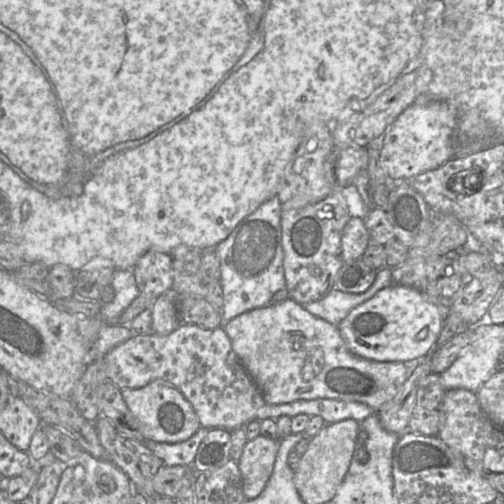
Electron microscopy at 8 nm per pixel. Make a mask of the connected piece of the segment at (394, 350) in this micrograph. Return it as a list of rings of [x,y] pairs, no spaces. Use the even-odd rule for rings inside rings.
[[[391,284],[353,308],[337,328],[349,350],[359,357],[378,362],[409,362],[432,352],[443,322],[442,309],[419,290]]]

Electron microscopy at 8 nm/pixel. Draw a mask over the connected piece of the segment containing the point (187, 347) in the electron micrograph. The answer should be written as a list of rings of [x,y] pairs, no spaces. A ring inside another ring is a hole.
[[[181,323],[168,335],[134,335],[110,350],[104,356],[104,361],[108,380],[121,390],[142,388],[155,380],[174,386],[192,405],[200,426],[208,429],[233,431],[244,428],[266,404],[261,391],[235,355],[231,341],[222,327],[206,329],[194,324]]]

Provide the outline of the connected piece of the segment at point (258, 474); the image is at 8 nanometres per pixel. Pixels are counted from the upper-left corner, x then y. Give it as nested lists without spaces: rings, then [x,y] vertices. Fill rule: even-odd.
[[[259,435],[244,446],[238,466],[246,499],[252,500],[264,490],[274,469],[278,443]]]

